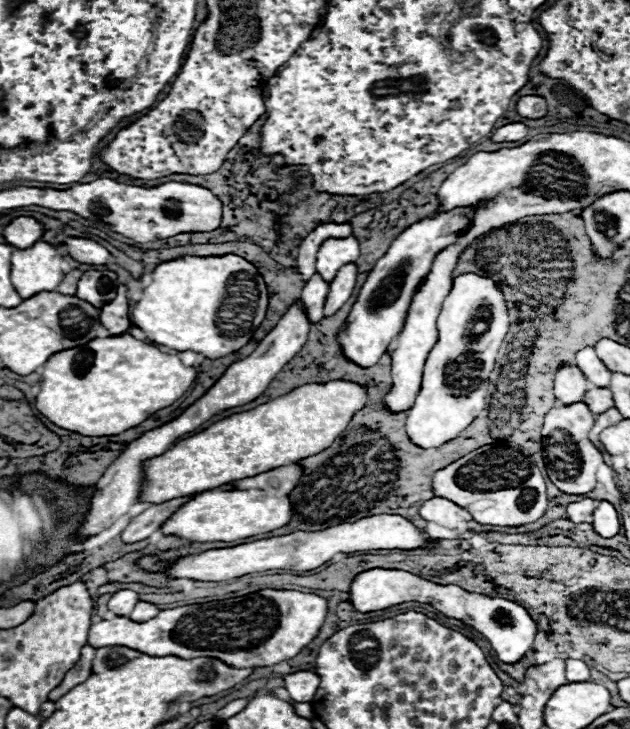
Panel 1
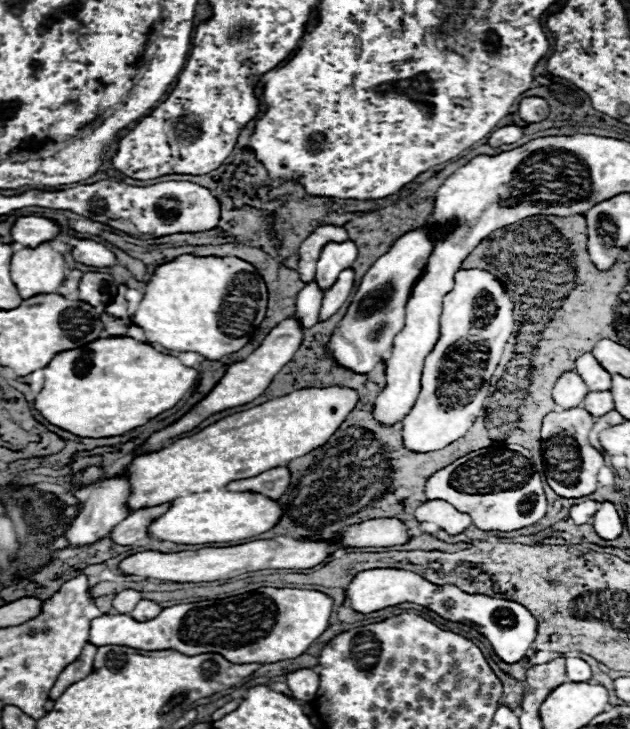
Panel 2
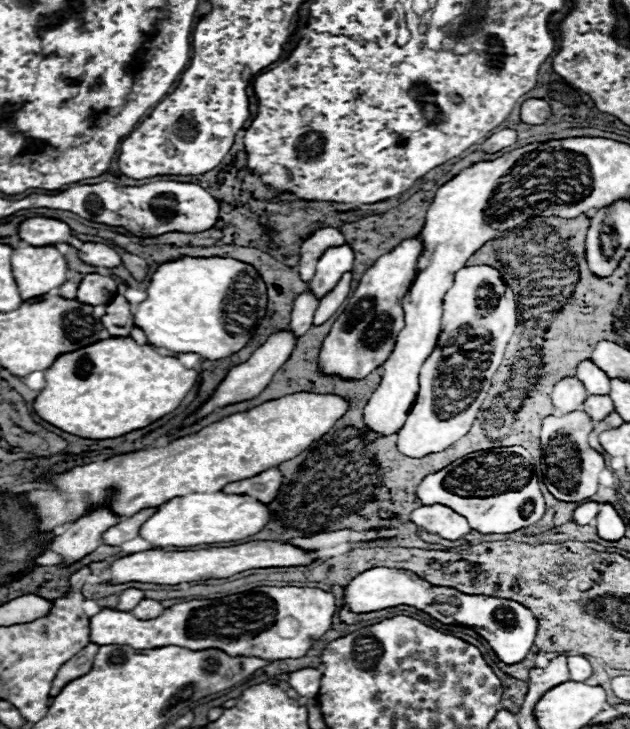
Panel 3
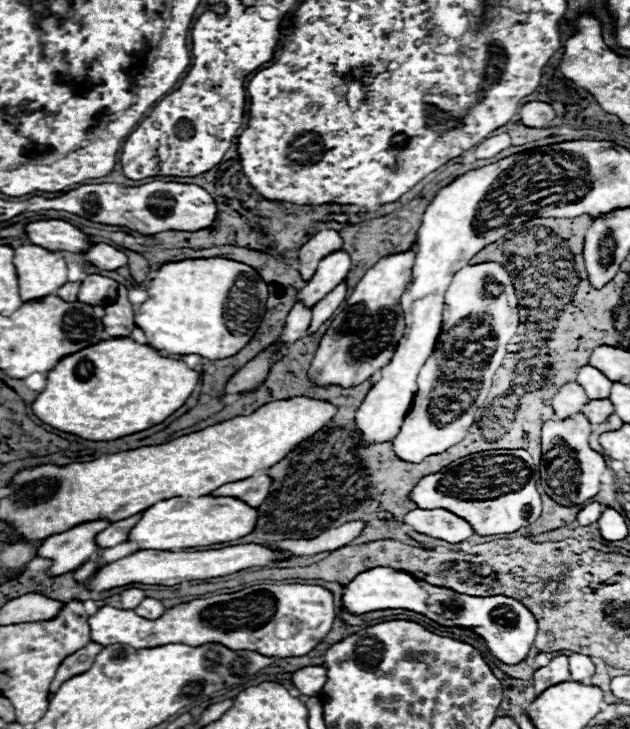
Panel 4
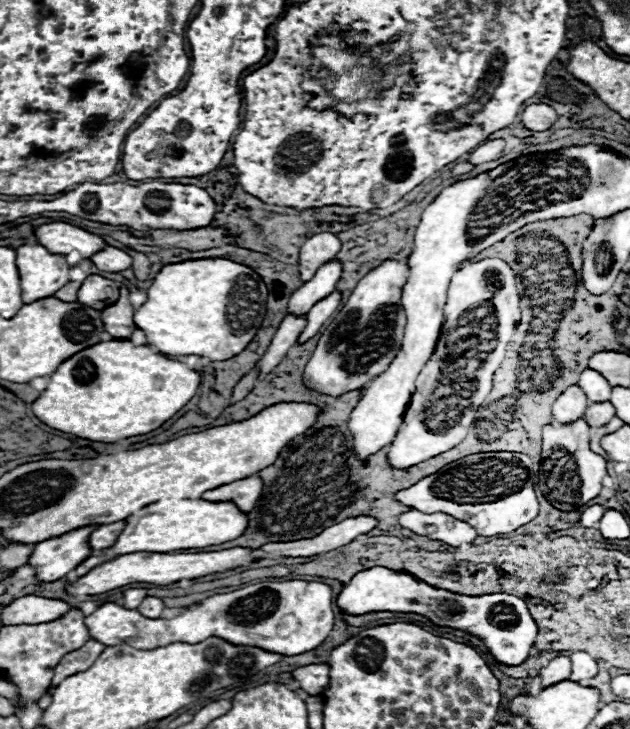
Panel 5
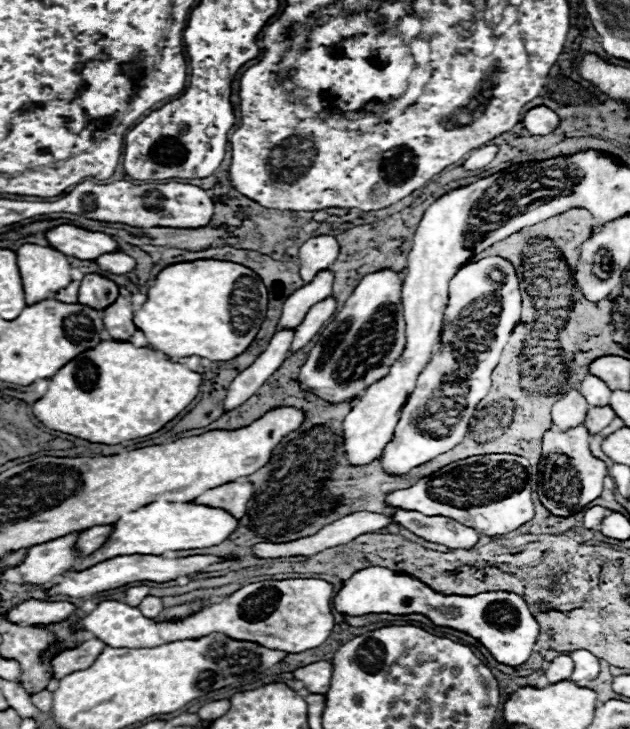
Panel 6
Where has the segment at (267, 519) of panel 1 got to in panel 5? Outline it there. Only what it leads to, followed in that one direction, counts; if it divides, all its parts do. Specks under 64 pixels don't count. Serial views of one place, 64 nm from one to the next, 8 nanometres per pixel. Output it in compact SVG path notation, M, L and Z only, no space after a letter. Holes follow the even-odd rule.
M158 500L134 512L134 516L128 516L126 520L128 524L124 526L124 532L120 532L120 540L116 540L112 548L104 548L100 550L100 554L88 556L84 564L78 564L74 568L76 576L90 572L100 562L116 558L120 554L134 554L134 552L166 554L182 548L204 548L212 544L224 544L238 538L246 528L246 514L238 512L234 504L206 502L206 500Z

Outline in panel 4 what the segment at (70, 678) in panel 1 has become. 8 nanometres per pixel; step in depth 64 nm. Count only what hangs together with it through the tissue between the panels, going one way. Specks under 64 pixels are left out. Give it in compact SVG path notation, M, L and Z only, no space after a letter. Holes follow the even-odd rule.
M88 642L84 648L80 648L80 652L74 652L72 656L64 658L62 664L60 664L60 668L56 670L56 676L54 676L52 684L50 684L50 692L56 692L64 680L68 680L68 678L72 678L76 674L86 672L92 666L94 658L102 652L102 648L104 648L102 644Z

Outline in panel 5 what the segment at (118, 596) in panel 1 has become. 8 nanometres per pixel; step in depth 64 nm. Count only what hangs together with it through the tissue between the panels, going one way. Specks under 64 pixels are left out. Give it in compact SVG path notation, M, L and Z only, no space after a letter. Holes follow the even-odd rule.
M130 588L124 592L124 606L138 608L144 598L146 598L146 588Z

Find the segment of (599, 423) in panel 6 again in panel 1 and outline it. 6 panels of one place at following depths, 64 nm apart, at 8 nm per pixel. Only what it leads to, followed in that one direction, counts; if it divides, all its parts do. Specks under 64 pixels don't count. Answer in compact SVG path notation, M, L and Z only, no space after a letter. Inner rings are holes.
M590 388L586 394L584 394L584 404L588 404L590 412L592 414L602 414L606 412L608 408L614 406L614 400L612 400L612 392L608 388Z

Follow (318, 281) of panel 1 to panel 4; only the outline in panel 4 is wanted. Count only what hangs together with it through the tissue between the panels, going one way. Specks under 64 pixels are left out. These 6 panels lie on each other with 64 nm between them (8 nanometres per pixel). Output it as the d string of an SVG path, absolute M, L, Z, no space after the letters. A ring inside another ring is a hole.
M294 304L294 308L290 310L290 314L286 316L286 324L284 324L284 332L280 334L280 338L276 340L278 344L284 344L284 346L290 346L294 344L296 340L300 340L308 326L310 326L310 308L304 308L302 304Z

